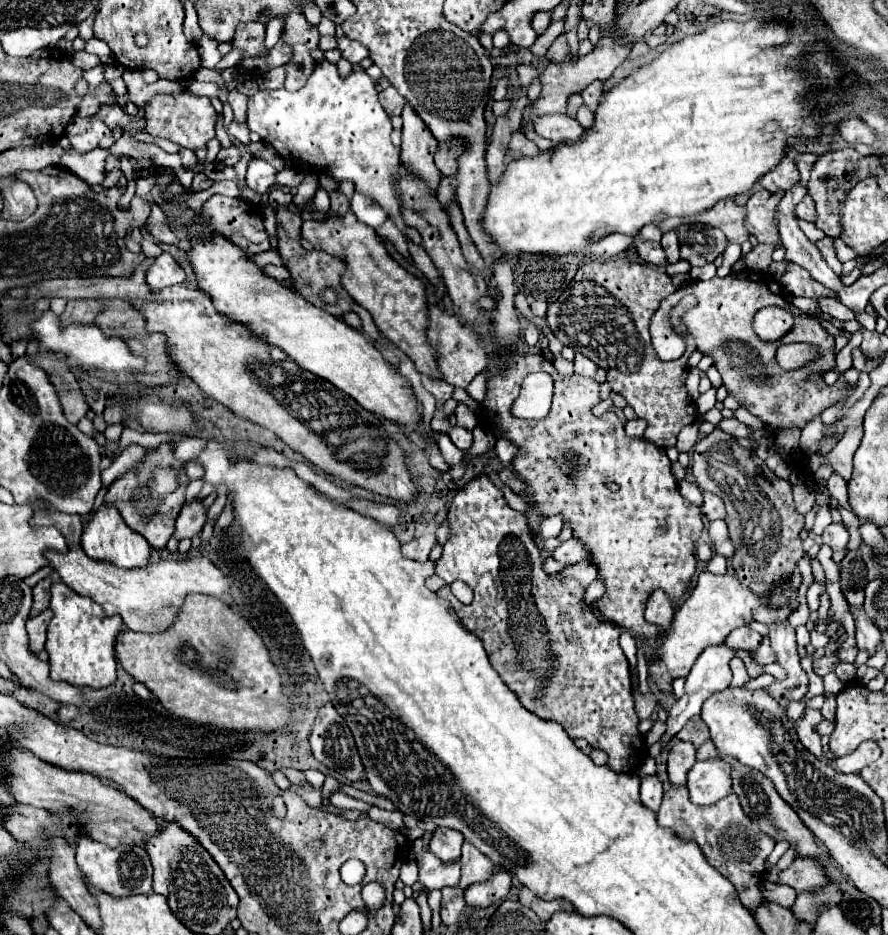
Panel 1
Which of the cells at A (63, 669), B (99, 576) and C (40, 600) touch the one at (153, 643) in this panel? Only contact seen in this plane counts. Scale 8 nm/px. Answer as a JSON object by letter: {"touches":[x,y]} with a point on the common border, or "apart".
{"A":{"touches":[114,645]},"B":{"touches":[179,611]},"C":"apart"}

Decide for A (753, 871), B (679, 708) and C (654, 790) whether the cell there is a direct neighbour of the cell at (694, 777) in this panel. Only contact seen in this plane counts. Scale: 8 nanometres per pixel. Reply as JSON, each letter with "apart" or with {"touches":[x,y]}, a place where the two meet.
{"A":{"touches":[703,805]},"B":"apart","C":"apart"}

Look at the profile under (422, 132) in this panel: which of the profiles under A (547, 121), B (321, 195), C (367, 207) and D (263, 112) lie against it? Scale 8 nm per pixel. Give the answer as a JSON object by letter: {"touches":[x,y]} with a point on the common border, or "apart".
{"A":"apart","B":"apart","C":"apart","D":{"touches":[399,155]}}

